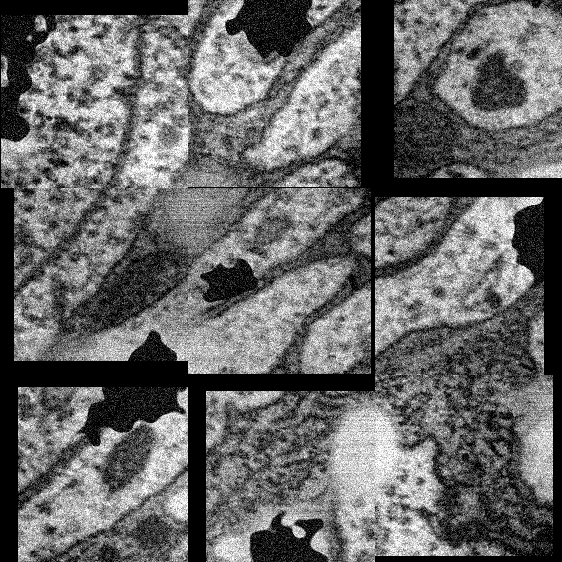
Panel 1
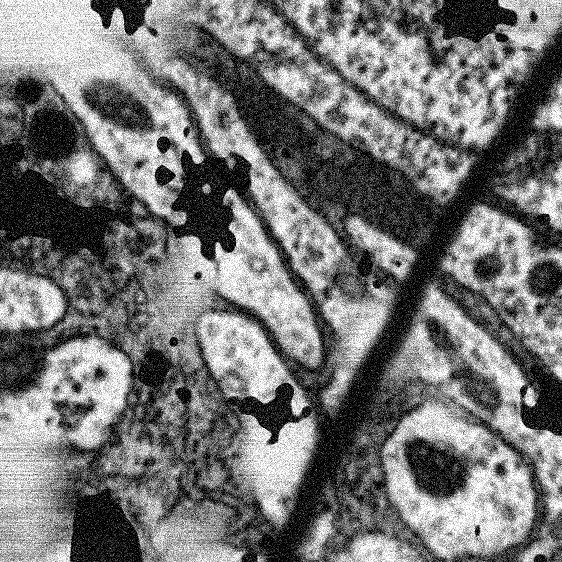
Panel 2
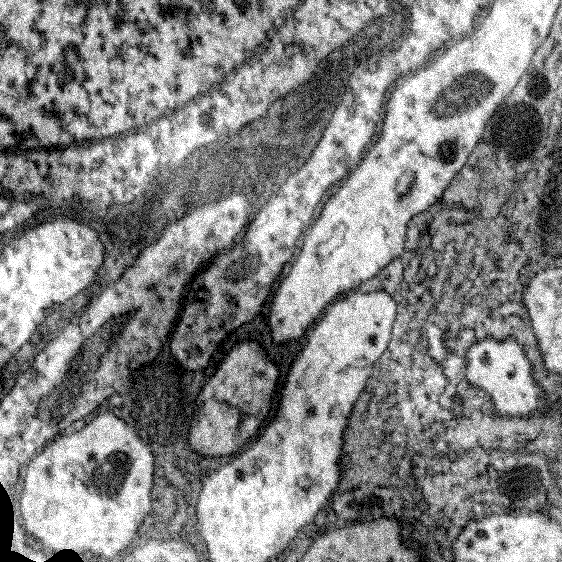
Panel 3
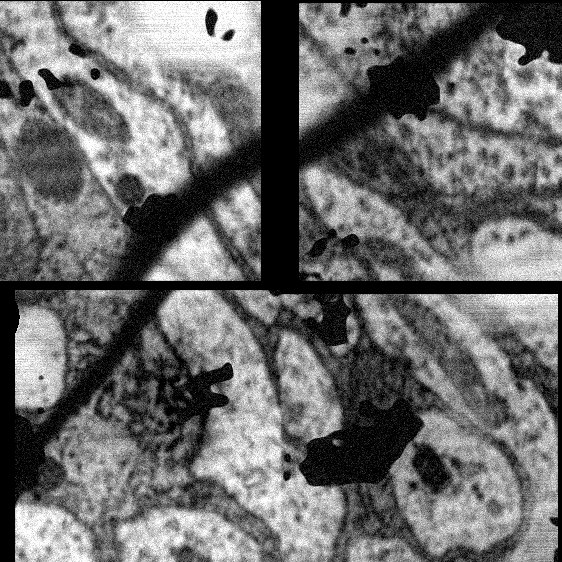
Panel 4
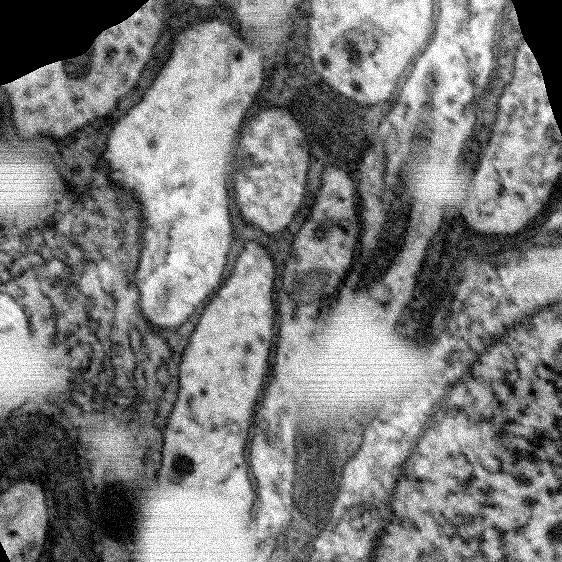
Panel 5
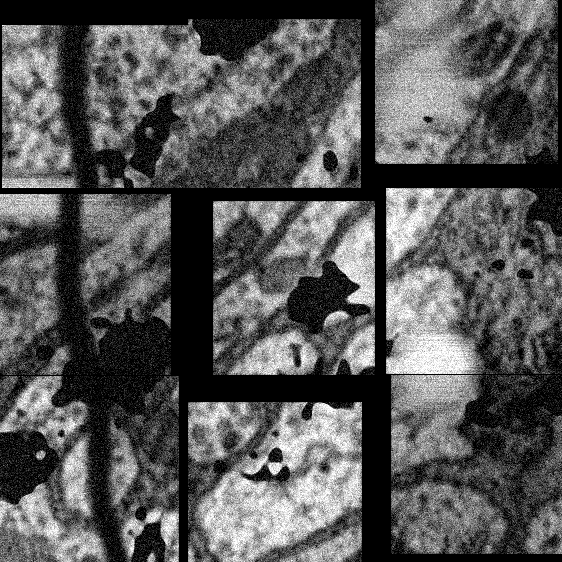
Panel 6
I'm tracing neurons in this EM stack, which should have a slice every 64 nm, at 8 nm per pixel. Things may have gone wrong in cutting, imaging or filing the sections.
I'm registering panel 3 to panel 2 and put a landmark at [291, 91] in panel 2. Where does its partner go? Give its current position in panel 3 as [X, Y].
[289, 80]

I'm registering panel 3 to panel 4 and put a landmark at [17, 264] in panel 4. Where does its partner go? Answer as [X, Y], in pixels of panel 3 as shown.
[555, 231]

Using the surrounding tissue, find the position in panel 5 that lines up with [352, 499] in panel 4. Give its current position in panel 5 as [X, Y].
[272, 52]

